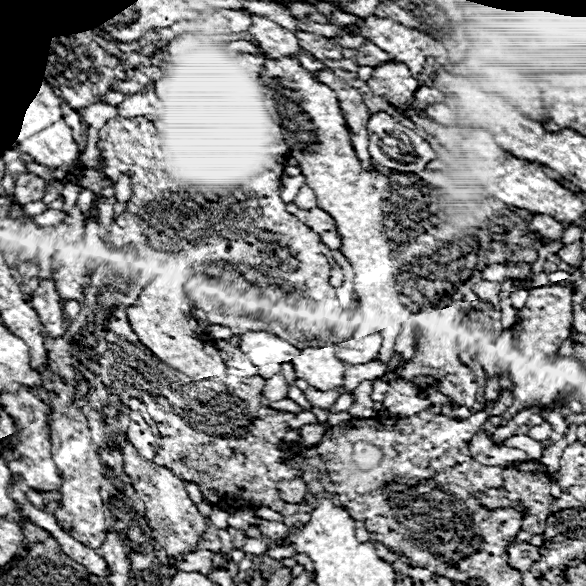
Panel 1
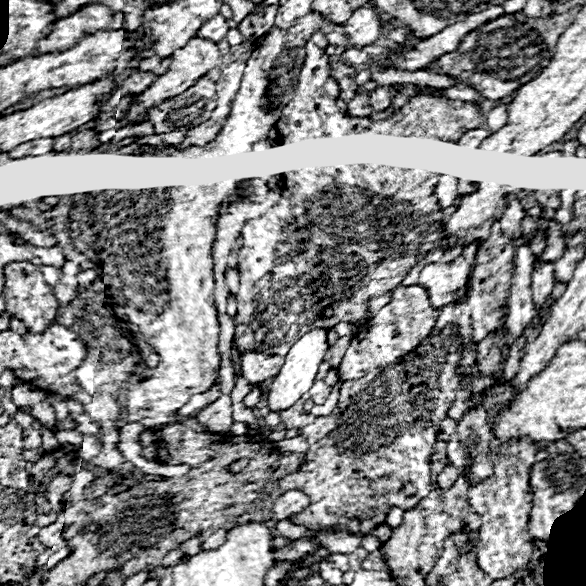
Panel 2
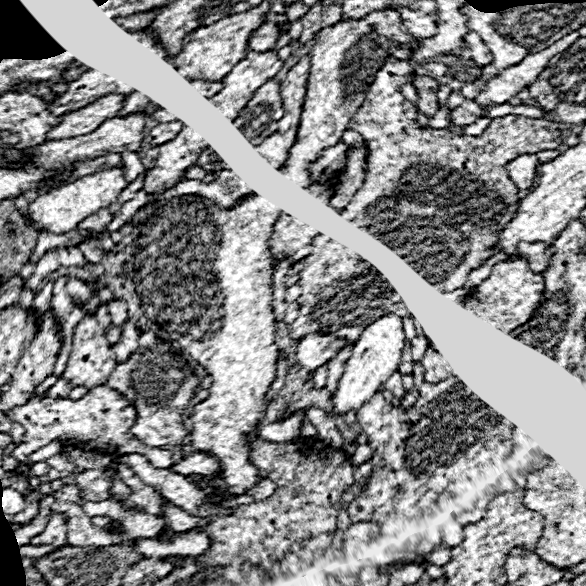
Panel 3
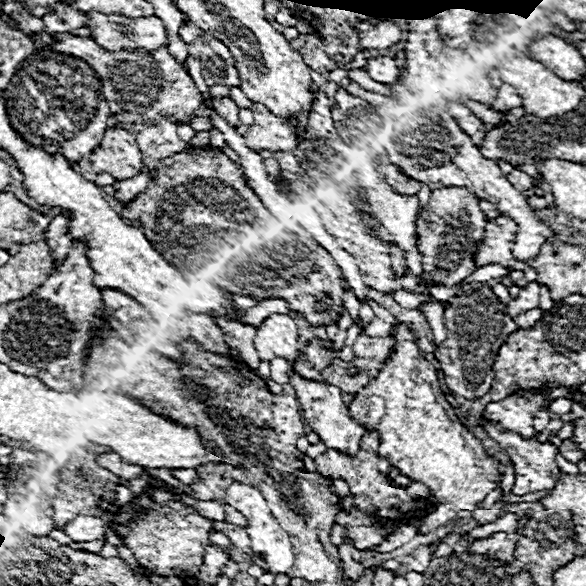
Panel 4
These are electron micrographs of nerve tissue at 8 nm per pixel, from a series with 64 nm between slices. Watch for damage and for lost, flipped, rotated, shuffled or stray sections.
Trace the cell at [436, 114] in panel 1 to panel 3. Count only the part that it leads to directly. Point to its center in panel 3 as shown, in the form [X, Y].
[161, 133]

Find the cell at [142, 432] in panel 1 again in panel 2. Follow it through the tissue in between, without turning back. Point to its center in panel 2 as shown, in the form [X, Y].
[449, 474]

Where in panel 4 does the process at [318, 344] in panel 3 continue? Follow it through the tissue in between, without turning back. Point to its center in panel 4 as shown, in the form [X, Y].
[369, 354]

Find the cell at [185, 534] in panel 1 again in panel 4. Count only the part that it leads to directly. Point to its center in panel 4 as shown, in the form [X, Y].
[166, 535]

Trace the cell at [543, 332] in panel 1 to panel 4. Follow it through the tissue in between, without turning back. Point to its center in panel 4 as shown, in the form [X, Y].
[529, 299]

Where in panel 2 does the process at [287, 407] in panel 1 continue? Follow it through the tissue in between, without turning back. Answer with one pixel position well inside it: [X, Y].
[324, 410]

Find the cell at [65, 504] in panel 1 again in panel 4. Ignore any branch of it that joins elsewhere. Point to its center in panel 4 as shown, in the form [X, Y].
[88, 488]

